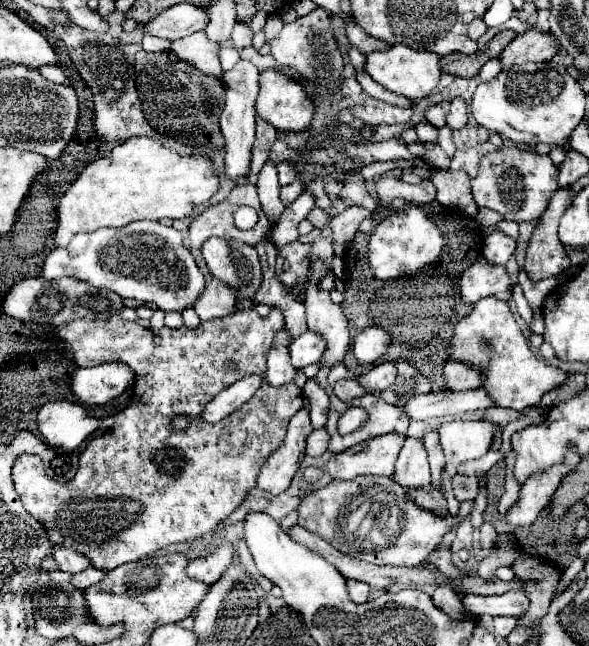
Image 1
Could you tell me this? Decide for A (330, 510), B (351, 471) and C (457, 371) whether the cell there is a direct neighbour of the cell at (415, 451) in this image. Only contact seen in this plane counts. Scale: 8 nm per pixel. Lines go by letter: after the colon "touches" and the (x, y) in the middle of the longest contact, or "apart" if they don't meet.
A: touches (398, 484)
B: touches (398, 456)
C: apart

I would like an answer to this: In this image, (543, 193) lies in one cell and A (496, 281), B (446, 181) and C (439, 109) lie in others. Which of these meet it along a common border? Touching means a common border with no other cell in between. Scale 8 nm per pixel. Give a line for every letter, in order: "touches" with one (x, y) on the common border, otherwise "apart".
A: apart
B: touches (472, 194)
C: apart

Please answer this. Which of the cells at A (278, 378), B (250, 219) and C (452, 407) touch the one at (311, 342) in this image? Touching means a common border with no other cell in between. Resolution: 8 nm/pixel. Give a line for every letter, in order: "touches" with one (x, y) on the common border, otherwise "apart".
A: touches (290, 358)
B: apart
C: apart

